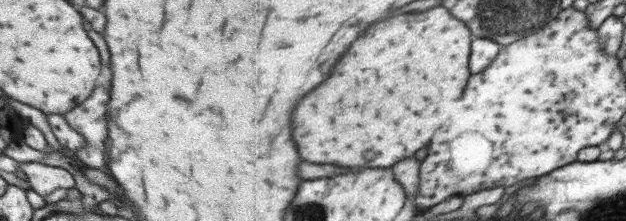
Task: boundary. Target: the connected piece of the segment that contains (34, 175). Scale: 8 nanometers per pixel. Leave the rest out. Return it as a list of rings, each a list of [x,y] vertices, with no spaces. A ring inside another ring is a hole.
[[[28,162],[19,163],[19,170],[25,173],[31,190],[41,197],[45,197],[55,189],[69,189],[74,186],[72,175],[61,167]]]

